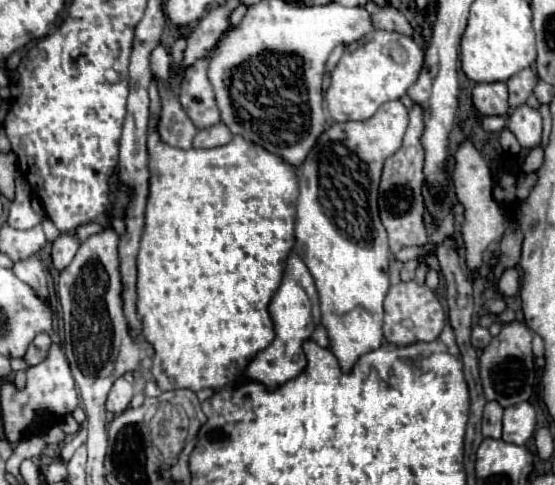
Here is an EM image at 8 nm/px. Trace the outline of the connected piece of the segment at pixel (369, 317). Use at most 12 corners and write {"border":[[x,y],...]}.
{"border":[[388,101],[330,125],[300,171],[294,251],[342,371],[382,343]]}

